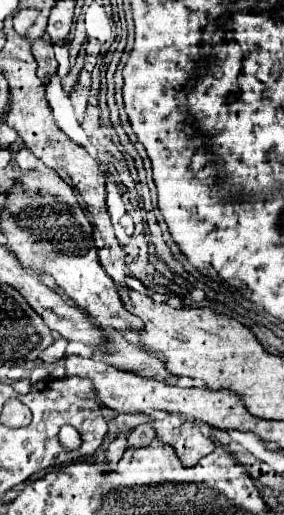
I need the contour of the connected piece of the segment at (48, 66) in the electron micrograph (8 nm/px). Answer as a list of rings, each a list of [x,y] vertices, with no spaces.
[[[47,37],[33,41],[33,57],[37,61],[39,79],[47,81],[57,71],[57,61],[53,55],[53,43],[47,43]]]

